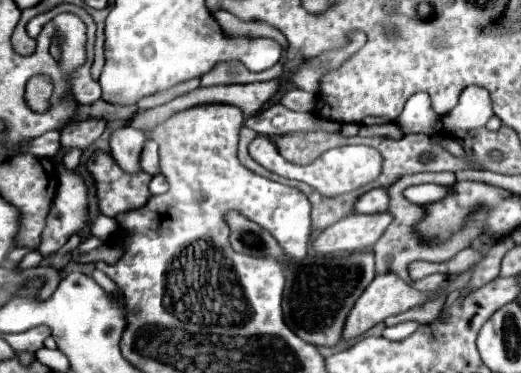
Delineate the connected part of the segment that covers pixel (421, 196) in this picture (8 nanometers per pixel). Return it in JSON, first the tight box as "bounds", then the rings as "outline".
{"bounds":[406,184,446,204],"outline":[[[420,184],[420,186],[410,186],[406,188],[406,198],[412,200],[414,204],[428,204],[434,200],[440,200],[446,196],[446,186],[436,186],[436,184]]]}

